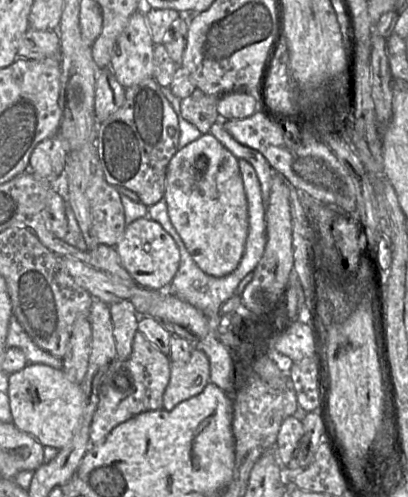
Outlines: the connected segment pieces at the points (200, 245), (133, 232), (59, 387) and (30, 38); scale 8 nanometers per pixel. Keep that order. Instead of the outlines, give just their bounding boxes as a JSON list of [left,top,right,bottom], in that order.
[[163,134,249,277],[115,216,180,289],[8,364,85,449],[18,27,60,60]]

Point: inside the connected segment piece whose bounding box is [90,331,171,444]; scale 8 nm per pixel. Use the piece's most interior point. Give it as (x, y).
(129, 387)

